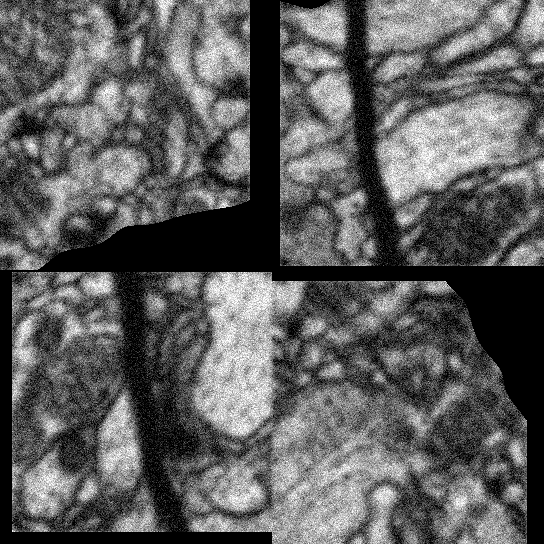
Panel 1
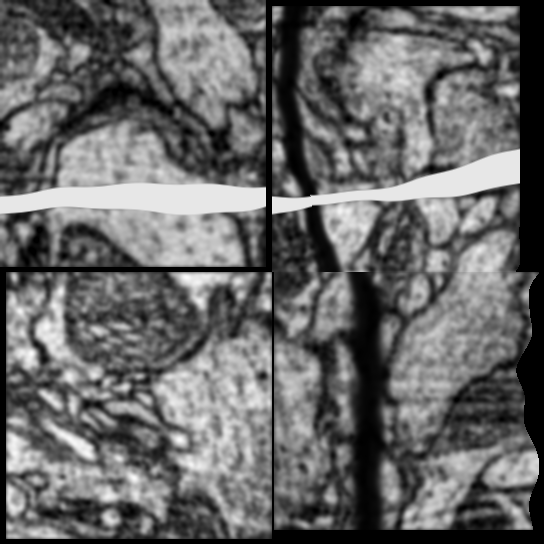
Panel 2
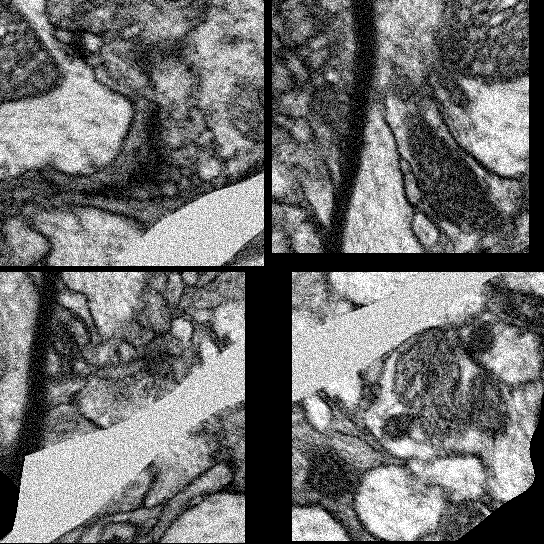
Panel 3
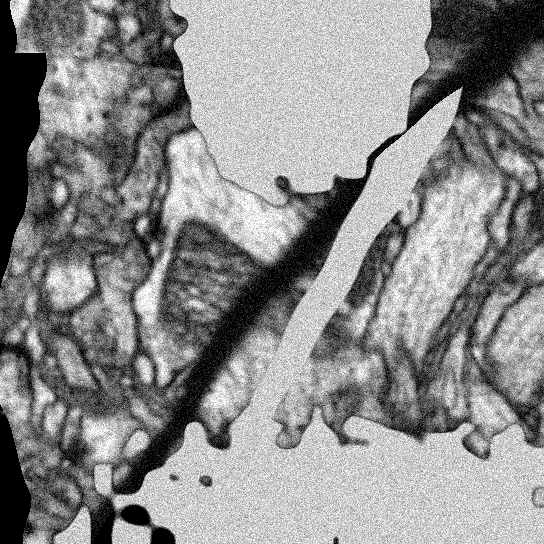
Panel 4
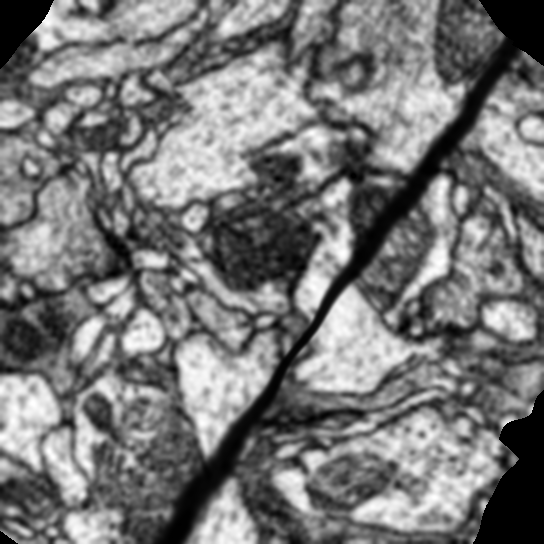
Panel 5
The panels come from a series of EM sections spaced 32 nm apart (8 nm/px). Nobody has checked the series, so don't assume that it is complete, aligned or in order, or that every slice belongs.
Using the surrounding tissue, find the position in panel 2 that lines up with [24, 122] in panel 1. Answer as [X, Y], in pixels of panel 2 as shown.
[41, 248]

